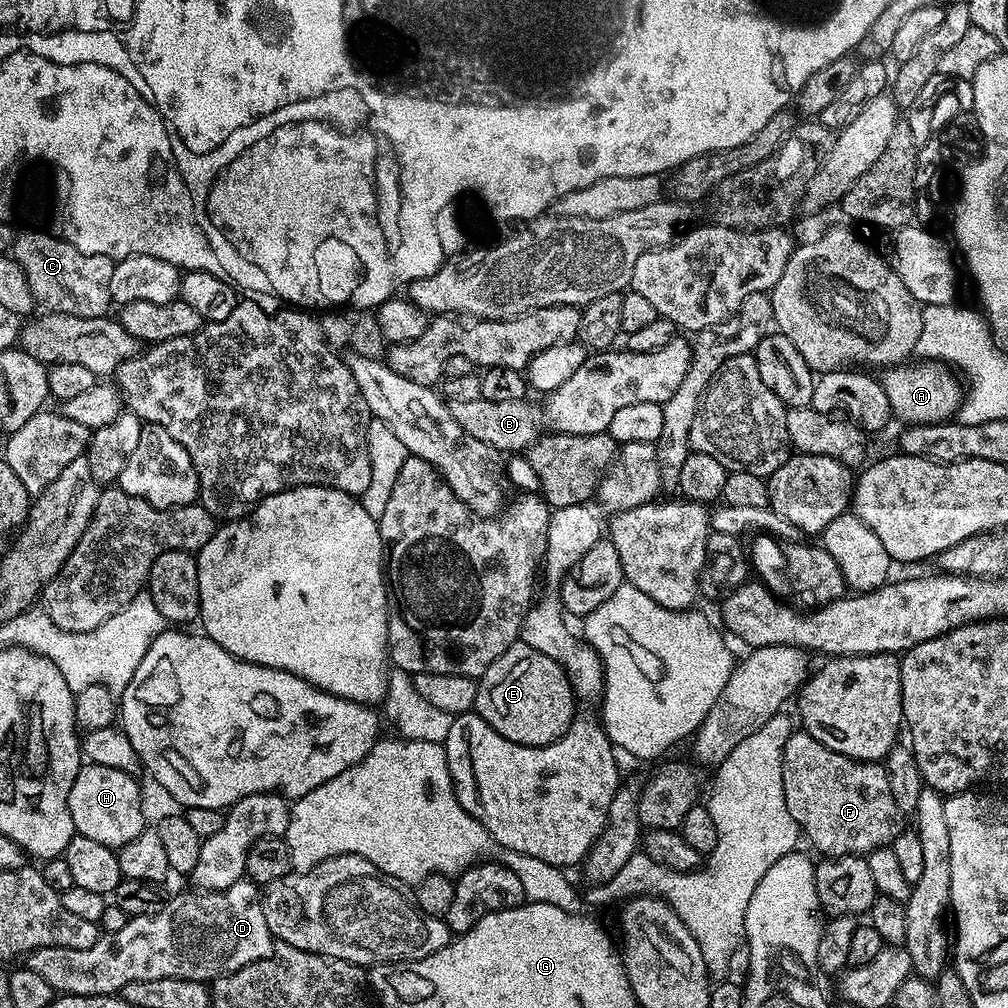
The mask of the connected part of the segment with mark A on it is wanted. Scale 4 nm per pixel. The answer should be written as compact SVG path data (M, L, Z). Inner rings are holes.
M922 362L920 366L912 363L889 367L885 371L888 373L882 376L893 417L897 421L905 420L903 423L908 426L951 421L959 413L962 403L962 384L957 373L943 362Z

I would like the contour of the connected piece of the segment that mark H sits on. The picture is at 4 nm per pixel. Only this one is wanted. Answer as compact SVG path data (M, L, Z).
M85 763L78 778L74 778L74 786L70 786L68 799L76 835L94 838L94 842L102 842L102 846L113 850L134 842L134 838L138 838L138 834L142 834L146 827L144 804L140 801L140 782L137 777L122 770Z

